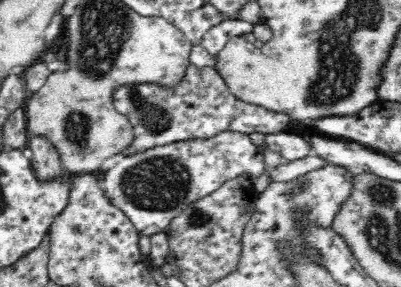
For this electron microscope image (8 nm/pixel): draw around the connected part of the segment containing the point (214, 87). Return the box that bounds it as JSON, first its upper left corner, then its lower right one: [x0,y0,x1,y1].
[112,63,293,154]

